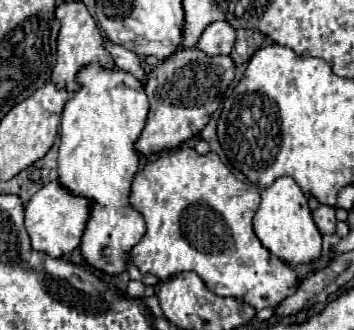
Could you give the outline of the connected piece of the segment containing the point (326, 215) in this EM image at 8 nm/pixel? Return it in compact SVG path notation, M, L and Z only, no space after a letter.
M319 206L313 212L313 220L317 224L317 228L321 230L321 234L333 234L335 232L335 208L333 206Z

